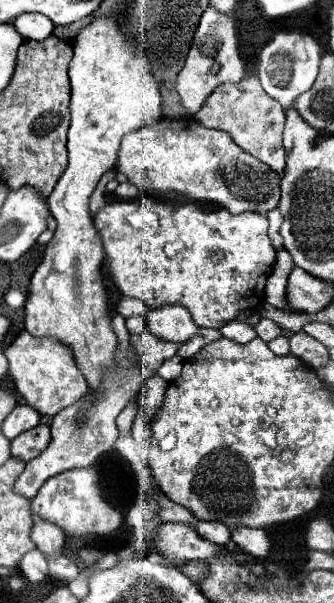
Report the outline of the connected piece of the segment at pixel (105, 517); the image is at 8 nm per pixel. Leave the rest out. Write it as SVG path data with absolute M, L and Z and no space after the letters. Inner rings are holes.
M95 468L69 470L49 478L41 486L37 496L31 500L31 510L43 520L49 520L61 526L67 536L85 536L85 534L103 536L103 534L115 532L123 522L123 516L105 502Z

